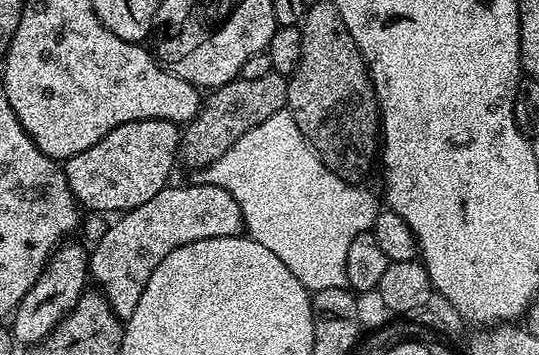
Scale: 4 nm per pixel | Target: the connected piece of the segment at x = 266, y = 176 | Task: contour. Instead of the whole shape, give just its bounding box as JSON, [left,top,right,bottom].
[203,110,378,293]

